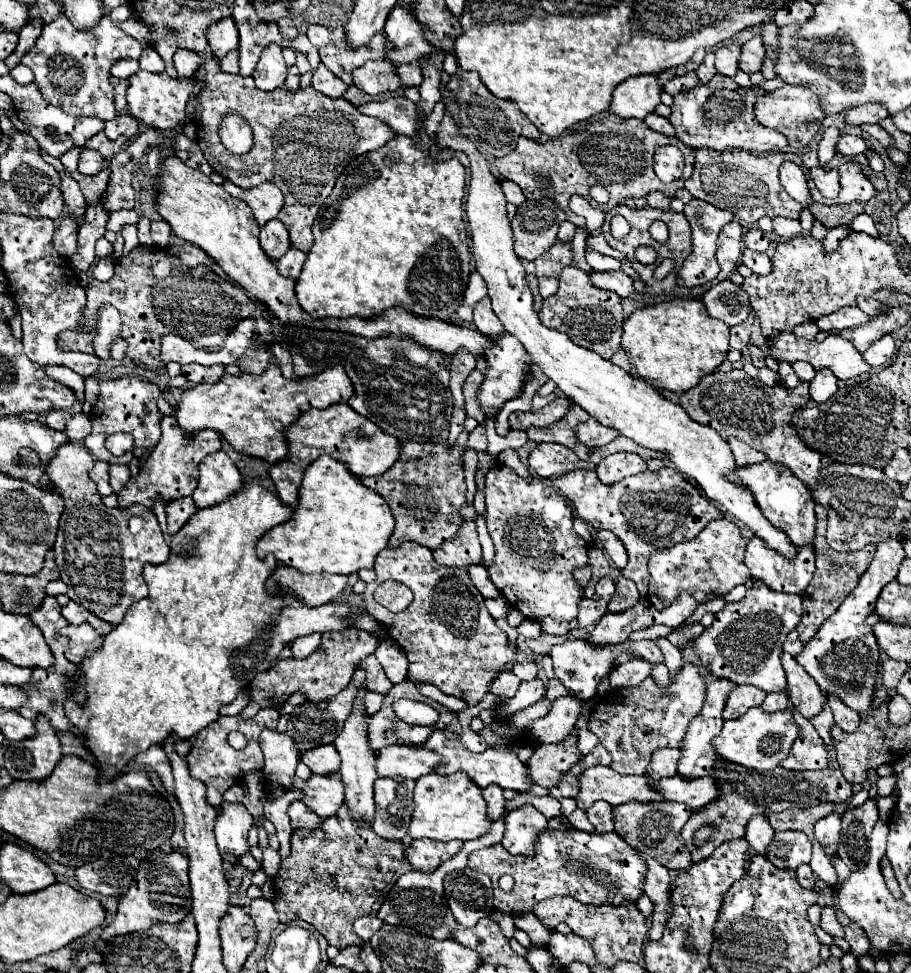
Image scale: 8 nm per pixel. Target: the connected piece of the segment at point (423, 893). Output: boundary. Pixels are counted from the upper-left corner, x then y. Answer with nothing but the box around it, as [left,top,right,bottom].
[378,812,508,938]

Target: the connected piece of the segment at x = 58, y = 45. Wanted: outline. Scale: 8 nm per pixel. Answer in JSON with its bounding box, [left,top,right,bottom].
[22,6,142,120]

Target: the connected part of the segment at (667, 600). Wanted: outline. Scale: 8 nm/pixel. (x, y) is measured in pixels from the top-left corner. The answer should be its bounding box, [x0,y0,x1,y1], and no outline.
[648,518,750,610]

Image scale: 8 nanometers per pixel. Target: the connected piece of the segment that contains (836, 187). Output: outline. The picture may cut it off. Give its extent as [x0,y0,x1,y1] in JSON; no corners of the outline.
[810,168,840,198]

